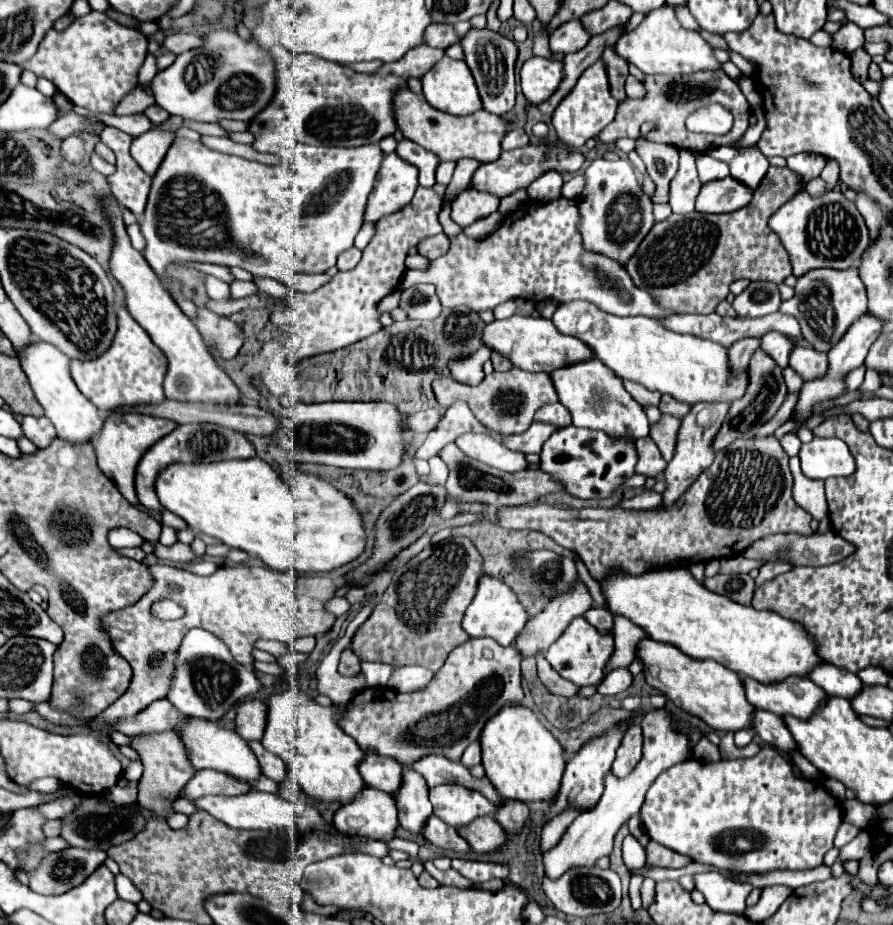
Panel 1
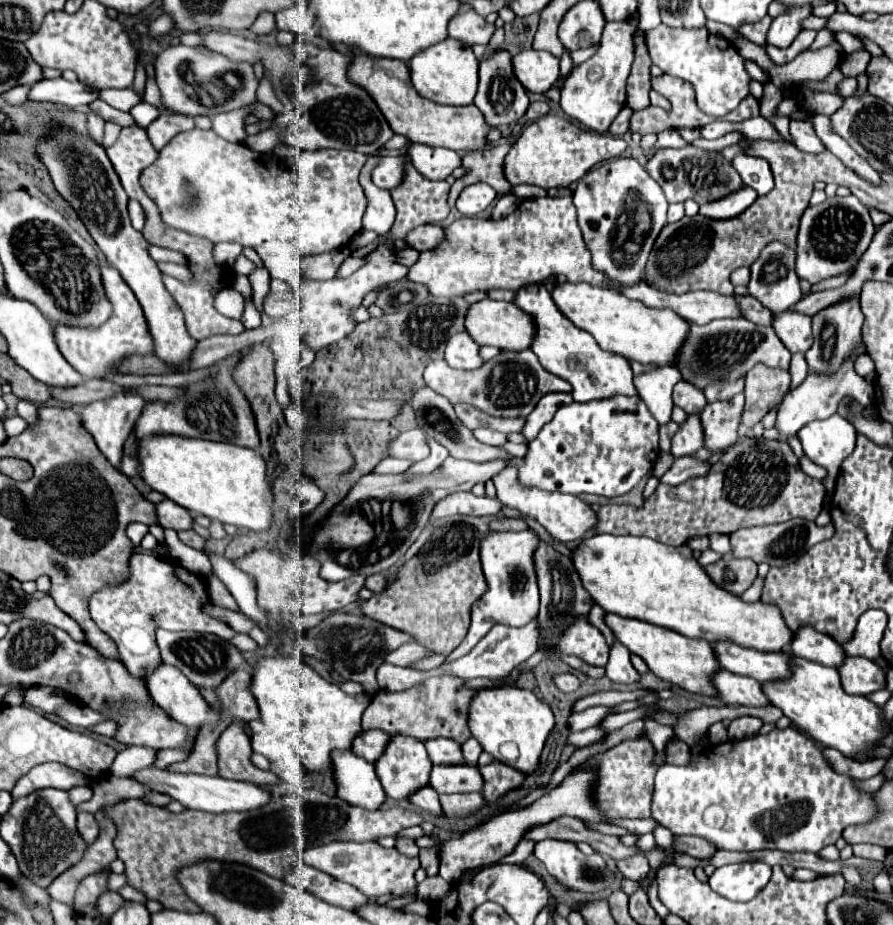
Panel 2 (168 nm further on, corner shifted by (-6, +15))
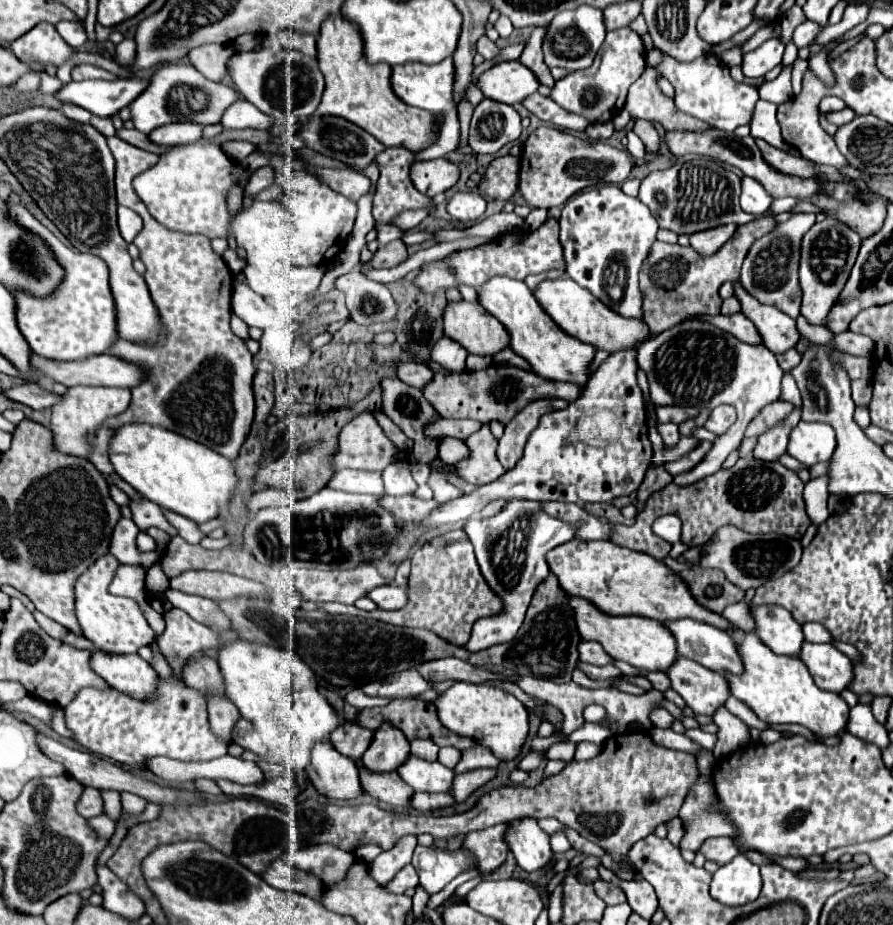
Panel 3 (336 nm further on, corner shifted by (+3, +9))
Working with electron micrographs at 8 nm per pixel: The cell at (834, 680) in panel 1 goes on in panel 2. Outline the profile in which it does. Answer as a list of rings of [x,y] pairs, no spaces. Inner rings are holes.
[[[803,625],[803,629],[797,629],[789,647],[793,655],[827,667],[839,667],[845,659],[843,647],[837,641],[833,641],[833,637],[827,637],[825,633],[811,629],[811,625]]]

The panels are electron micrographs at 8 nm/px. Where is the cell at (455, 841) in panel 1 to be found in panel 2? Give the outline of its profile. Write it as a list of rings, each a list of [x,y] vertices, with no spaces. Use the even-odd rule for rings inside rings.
[[[425,785],[425,787],[417,789],[417,791],[409,797],[409,801],[411,801],[415,807],[425,809],[425,811],[429,811],[429,813],[435,813],[435,815],[439,815],[439,813],[441,813],[439,795],[437,795],[437,793],[435,793],[435,789],[431,789],[429,785]]]

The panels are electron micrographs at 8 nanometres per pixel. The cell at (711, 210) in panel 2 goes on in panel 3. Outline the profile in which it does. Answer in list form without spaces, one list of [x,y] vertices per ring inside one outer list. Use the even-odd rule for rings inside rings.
[[[734,223],[718,225],[706,231],[696,231],[690,235],[690,245],[702,255],[712,255],[714,251],[718,251],[718,247],[722,247],[732,237],[734,231],[736,231]]]

